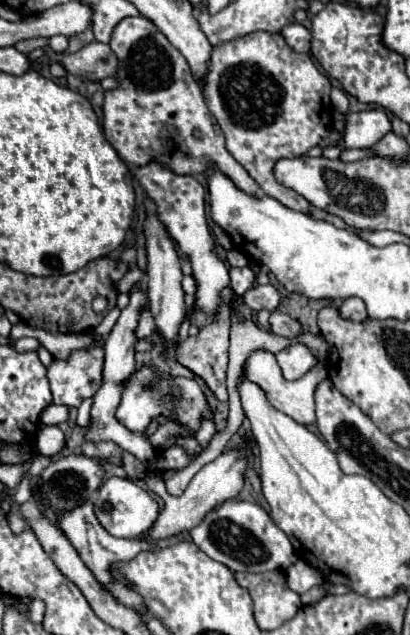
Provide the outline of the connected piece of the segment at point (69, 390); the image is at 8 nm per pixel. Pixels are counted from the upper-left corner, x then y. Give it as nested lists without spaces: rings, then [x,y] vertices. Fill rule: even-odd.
[[[103,346],[81,348],[69,354],[69,358],[55,358],[47,366],[47,380],[53,394],[53,404],[67,408],[79,408],[85,398],[93,398],[103,378]]]

